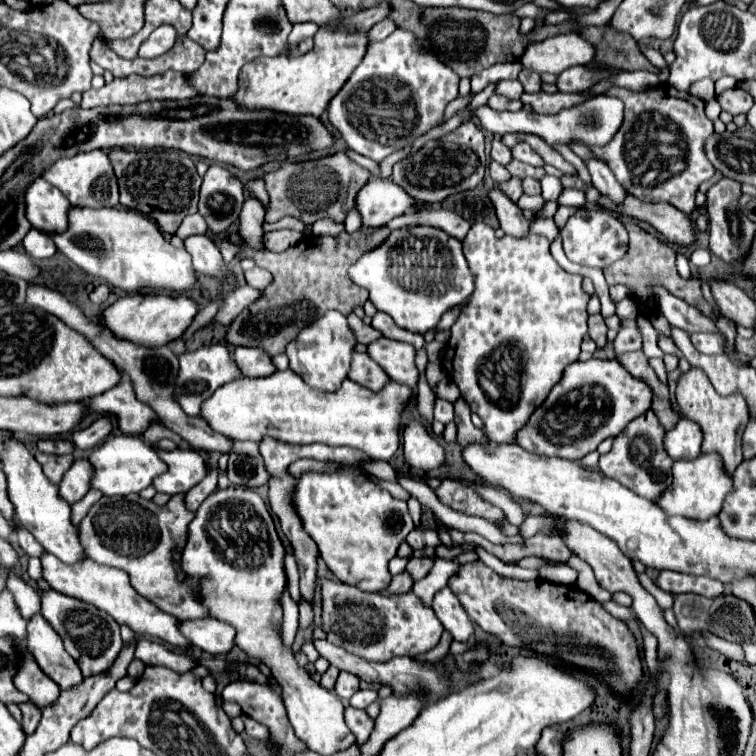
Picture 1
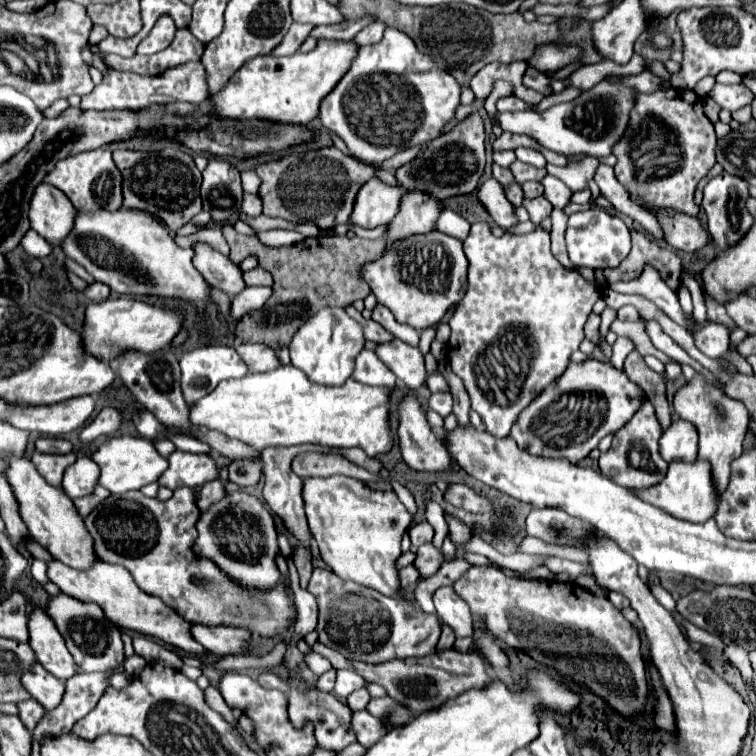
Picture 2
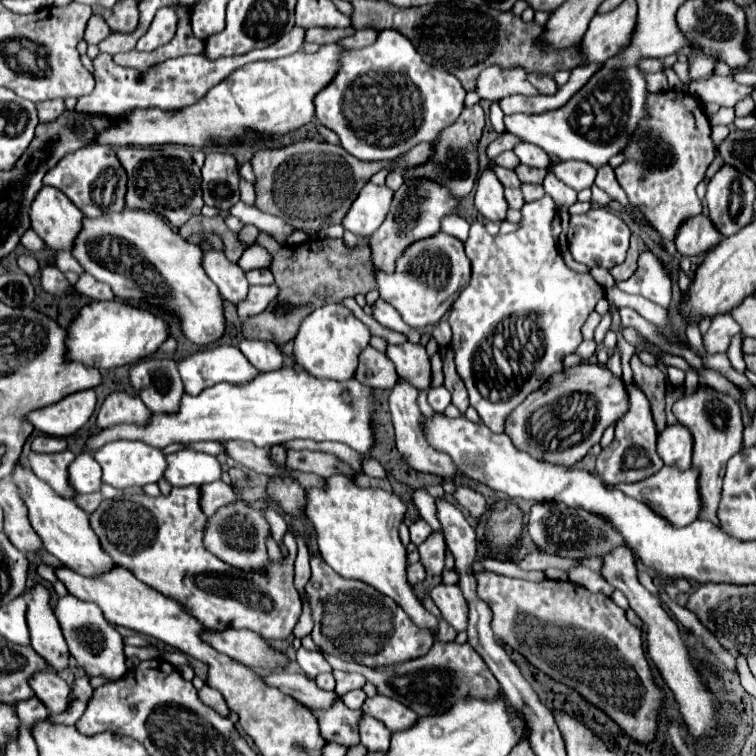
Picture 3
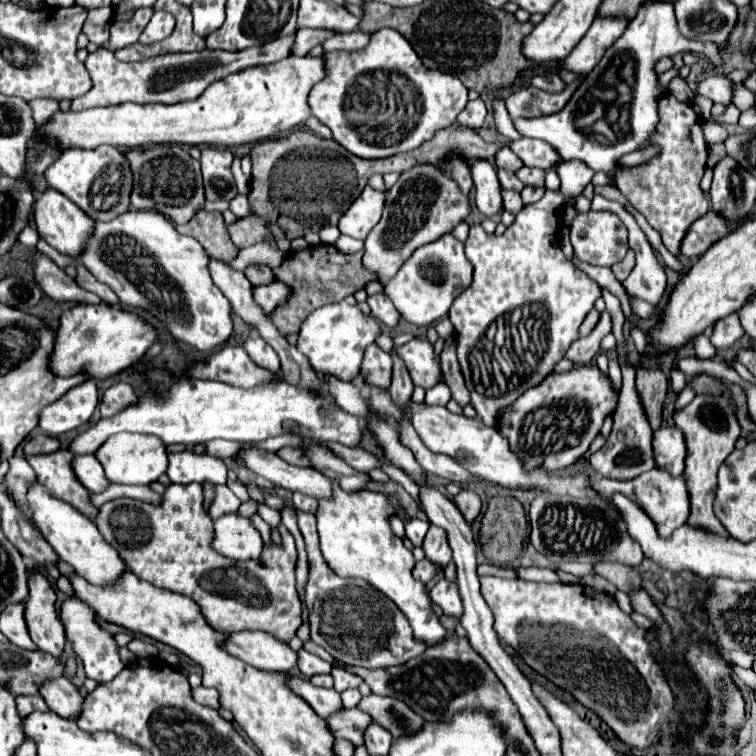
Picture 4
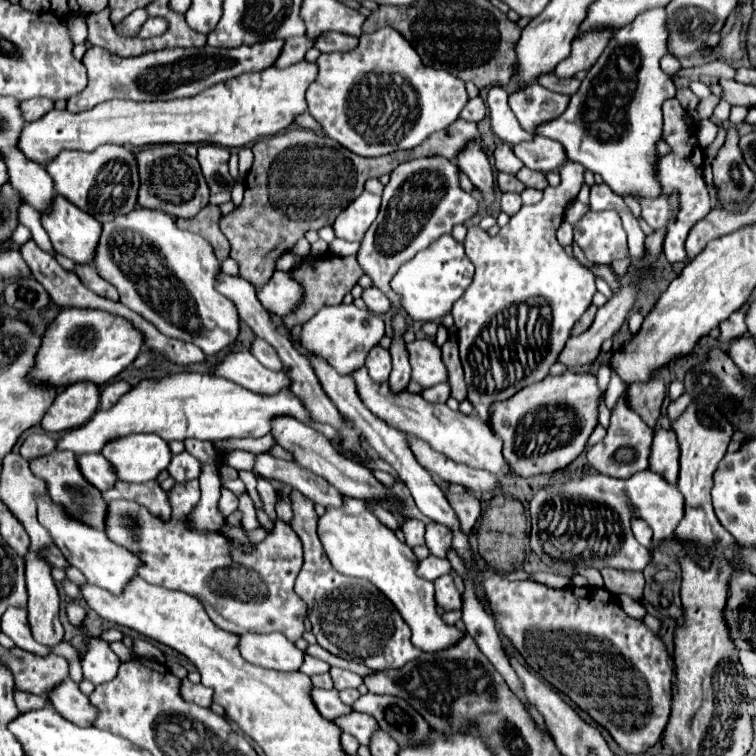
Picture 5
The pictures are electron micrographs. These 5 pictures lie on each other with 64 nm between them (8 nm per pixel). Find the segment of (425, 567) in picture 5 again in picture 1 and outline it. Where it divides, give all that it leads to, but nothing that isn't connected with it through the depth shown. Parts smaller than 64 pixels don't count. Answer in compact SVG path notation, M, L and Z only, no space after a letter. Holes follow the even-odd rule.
M402 572L402 574L392 578L392 582L388 584L386 592L388 594L406 594L410 588L412 588L412 578L406 572Z

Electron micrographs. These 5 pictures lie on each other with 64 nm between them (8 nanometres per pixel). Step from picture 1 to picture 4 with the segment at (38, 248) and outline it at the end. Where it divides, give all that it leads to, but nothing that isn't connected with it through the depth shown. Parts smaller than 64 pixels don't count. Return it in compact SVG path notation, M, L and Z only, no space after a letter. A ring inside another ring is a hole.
M30 226L30 228L26 228L20 236L18 236L18 242L22 242L24 246L28 246L28 248L34 248L36 244L38 244L38 240L40 240L40 236L38 236L38 232Z

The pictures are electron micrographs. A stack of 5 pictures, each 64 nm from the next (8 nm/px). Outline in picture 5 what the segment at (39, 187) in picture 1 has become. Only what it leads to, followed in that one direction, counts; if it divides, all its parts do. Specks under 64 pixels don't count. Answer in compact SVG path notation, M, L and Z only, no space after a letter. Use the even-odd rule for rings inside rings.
M56 194L50 202L50 210L42 212L42 226L48 232L52 246L58 254L74 260L76 264L90 264L92 248L96 248L96 240L100 238L100 228L102 228L102 224L96 218L92 218L90 214L84 214L70 200Z

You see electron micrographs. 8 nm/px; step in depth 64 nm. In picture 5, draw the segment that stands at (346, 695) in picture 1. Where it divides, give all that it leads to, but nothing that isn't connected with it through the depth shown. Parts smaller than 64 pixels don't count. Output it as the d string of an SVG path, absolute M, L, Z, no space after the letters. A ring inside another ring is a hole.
M330 668L330 676L334 680L334 688L336 690L346 690L346 688L358 688L362 684L362 676L350 672L350 670L342 670L342 668Z

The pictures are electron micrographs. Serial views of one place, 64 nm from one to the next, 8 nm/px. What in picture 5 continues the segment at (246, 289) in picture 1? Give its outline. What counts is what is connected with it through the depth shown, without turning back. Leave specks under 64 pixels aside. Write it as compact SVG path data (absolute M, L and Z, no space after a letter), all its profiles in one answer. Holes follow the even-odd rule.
M274 272L266 286L256 288L256 296L270 314L286 316L300 302L300 284L294 284L286 272Z

